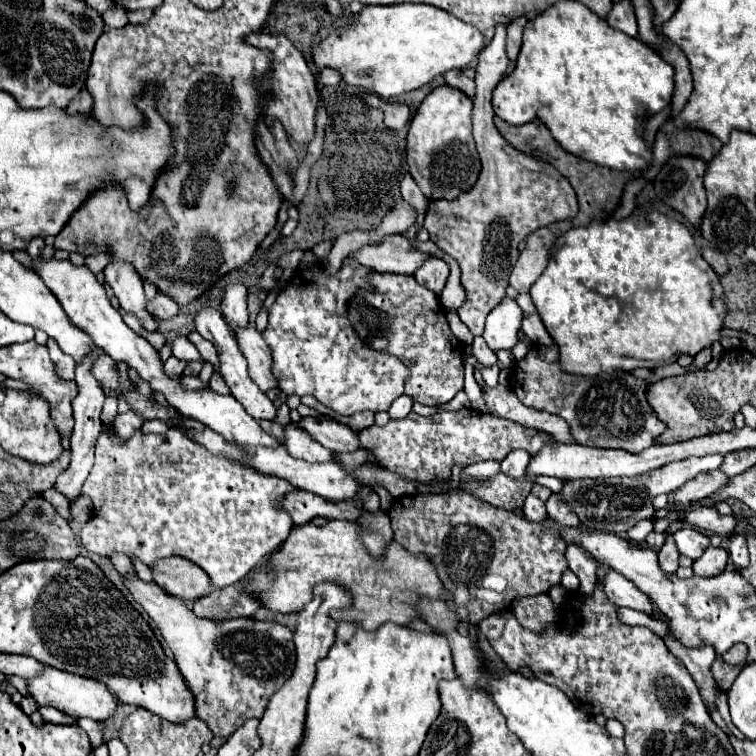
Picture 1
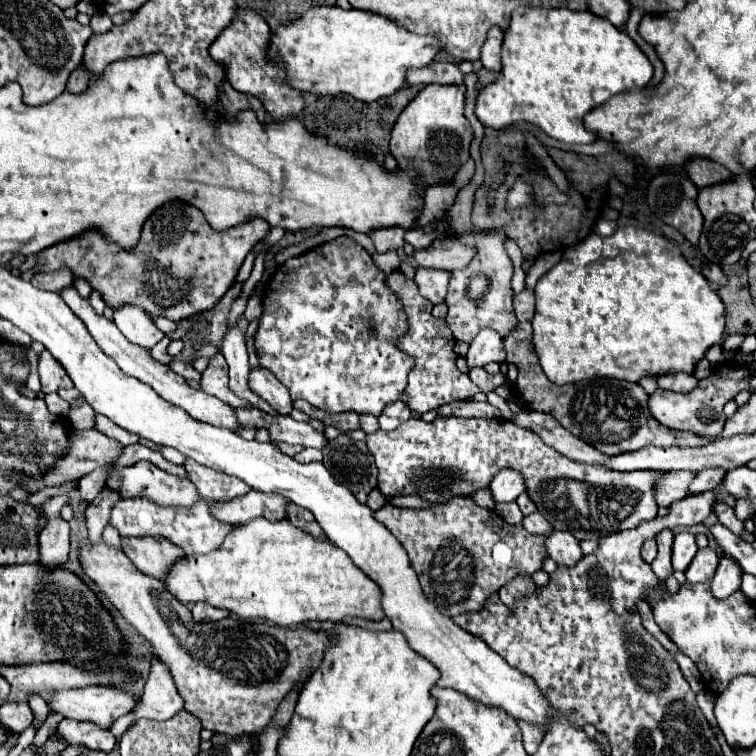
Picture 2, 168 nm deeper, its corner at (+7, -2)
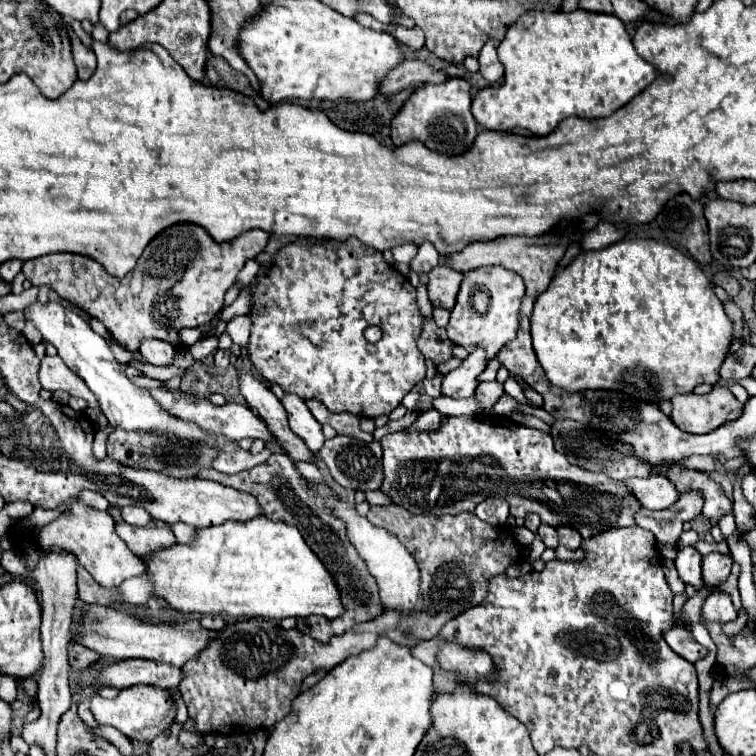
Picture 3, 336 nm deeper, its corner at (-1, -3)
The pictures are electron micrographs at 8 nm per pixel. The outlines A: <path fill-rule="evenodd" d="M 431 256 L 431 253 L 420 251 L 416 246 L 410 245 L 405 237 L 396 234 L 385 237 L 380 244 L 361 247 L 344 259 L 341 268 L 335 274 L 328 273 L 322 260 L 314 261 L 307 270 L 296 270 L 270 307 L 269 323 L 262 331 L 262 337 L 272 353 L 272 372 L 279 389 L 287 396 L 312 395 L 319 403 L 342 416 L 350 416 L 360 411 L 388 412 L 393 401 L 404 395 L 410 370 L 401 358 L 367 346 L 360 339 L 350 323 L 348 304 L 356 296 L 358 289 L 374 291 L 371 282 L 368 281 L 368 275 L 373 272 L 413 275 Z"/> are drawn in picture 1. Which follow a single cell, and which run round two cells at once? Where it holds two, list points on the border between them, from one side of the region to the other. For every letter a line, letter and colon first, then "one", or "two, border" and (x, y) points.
A: two, border (348, 258), (361, 262), (374, 271)

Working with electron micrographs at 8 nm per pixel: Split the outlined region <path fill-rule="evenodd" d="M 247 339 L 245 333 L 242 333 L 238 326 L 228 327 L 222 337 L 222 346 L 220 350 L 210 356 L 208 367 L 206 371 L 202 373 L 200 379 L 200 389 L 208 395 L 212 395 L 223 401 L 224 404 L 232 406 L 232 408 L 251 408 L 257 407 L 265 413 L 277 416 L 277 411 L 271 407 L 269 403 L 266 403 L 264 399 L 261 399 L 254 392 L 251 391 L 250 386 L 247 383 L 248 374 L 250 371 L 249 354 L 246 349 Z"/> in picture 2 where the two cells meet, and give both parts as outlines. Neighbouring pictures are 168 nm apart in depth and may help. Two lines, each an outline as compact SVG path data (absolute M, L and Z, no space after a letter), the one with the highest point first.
M238 326L228 327L222 337L221 354L224 354L225 362L229 368L229 386L234 394L239 395L241 399L252 403L265 413L277 416L277 411L251 391L247 383L250 371L249 354L246 349L247 339L245 333L242 333Z
M221 350L209 358L208 367L202 373L199 382L201 391L217 397L217 399L232 406L232 408L251 408L252 403L234 394L234 391L229 386L229 368L225 362L224 354L221 354Z

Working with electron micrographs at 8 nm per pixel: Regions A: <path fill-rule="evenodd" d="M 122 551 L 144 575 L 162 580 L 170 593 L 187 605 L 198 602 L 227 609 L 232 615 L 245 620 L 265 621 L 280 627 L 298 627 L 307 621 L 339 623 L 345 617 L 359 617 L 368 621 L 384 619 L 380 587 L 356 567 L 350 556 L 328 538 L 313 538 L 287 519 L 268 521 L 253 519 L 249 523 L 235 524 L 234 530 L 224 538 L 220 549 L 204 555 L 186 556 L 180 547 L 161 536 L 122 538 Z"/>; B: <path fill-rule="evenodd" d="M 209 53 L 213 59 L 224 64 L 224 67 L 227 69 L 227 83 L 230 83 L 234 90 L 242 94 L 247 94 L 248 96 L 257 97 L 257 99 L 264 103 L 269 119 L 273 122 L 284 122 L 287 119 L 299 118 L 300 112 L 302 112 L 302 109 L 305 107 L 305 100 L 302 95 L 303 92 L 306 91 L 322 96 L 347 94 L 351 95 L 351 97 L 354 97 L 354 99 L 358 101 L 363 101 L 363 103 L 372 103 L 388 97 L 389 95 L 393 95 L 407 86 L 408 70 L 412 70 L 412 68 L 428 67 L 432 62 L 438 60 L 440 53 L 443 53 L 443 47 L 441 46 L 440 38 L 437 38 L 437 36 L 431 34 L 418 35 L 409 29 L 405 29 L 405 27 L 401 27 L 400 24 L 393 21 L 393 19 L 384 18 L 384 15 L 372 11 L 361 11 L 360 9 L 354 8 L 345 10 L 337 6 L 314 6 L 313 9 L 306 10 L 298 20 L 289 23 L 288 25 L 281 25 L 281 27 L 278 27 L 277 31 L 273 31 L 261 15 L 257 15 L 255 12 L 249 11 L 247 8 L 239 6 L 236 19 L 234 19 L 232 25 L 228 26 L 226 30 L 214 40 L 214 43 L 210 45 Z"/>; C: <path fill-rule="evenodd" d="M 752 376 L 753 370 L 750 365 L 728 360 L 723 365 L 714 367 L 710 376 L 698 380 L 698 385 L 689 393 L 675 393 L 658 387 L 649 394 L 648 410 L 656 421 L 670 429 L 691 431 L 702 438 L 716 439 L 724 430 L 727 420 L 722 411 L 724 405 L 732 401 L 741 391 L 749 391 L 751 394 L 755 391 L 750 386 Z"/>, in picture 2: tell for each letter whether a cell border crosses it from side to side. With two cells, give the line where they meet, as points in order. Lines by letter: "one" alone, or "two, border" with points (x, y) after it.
A: two, border (186, 557), (180, 560), (167, 573), (165, 582)
B: two, border (273, 31), (268, 52), (272, 56), (277, 55), (282, 60), (287, 81), (302, 92)
C: one

